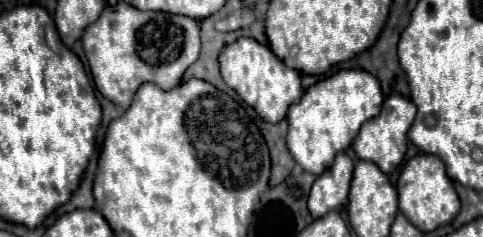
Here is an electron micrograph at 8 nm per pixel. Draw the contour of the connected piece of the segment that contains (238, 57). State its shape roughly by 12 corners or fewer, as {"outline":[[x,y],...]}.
{"outline":[[251,38],[219,54],[221,76],[271,124],[303,96],[301,74]]}

